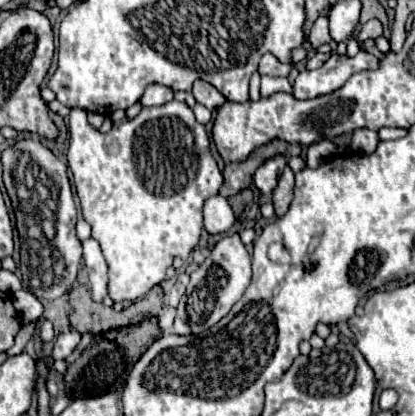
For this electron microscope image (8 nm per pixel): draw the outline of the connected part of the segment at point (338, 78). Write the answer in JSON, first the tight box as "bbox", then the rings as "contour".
{"bbox":[292,51,378,99],"contour":[[[360,51],[356,57],[332,53],[332,57],[322,67],[314,71],[302,71],[296,77],[292,95],[296,99],[314,99],[320,95],[328,95],[340,89],[354,73],[368,71],[374,67],[378,67],[378,57],[366,51]]]}

